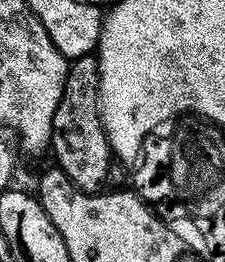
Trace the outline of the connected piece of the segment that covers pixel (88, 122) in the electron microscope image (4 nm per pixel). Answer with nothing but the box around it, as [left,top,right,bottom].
[50,55,114,192]

